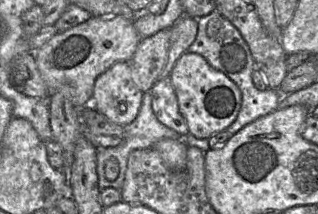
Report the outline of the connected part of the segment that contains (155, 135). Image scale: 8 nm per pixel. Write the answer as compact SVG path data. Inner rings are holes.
M145 92L137 117L132 123L124 126L122 142L115 147L97 149L96 169L99 188L112 187L121 190L130 153L134 150L150 148L164 138L183 140L181 135L156 118L152 109L152 94ZM110 159L116 159L119 164L118 177L112 181L105 177L105 165Z

